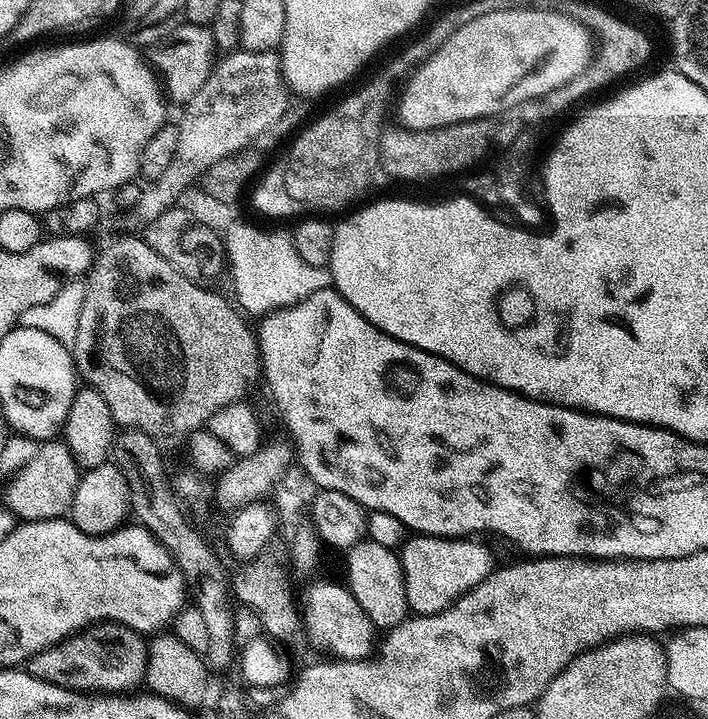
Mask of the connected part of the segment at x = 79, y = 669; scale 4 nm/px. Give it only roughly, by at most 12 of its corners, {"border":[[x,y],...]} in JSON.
{"border":[[101,622],[31,656],[26,670],[78,692],[144,684],[148,646]]}

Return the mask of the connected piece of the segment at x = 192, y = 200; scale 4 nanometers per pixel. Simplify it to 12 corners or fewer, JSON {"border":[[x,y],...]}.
{"border":[[203,190],[178,204],[222,234],[249,317],[332,284],[287,231],[243,224]]}

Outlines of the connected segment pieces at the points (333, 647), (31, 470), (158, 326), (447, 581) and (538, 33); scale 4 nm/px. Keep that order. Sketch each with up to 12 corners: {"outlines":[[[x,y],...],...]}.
{"outlines":[[[343,583],[302,596],[310,640],[367,660],[378,629]],[[63,439],[43,441],[4,488],[17,521],[61,519],[82,472]],[[139,235],[86,273],[79,379],[203,429],[261,375],[249,321]],[[409,535],[409,609],[438,614],[494,570],[480,538]],[[494,10],[411,73],[399,121],[496,118],[576,80],[593,33]]]}

